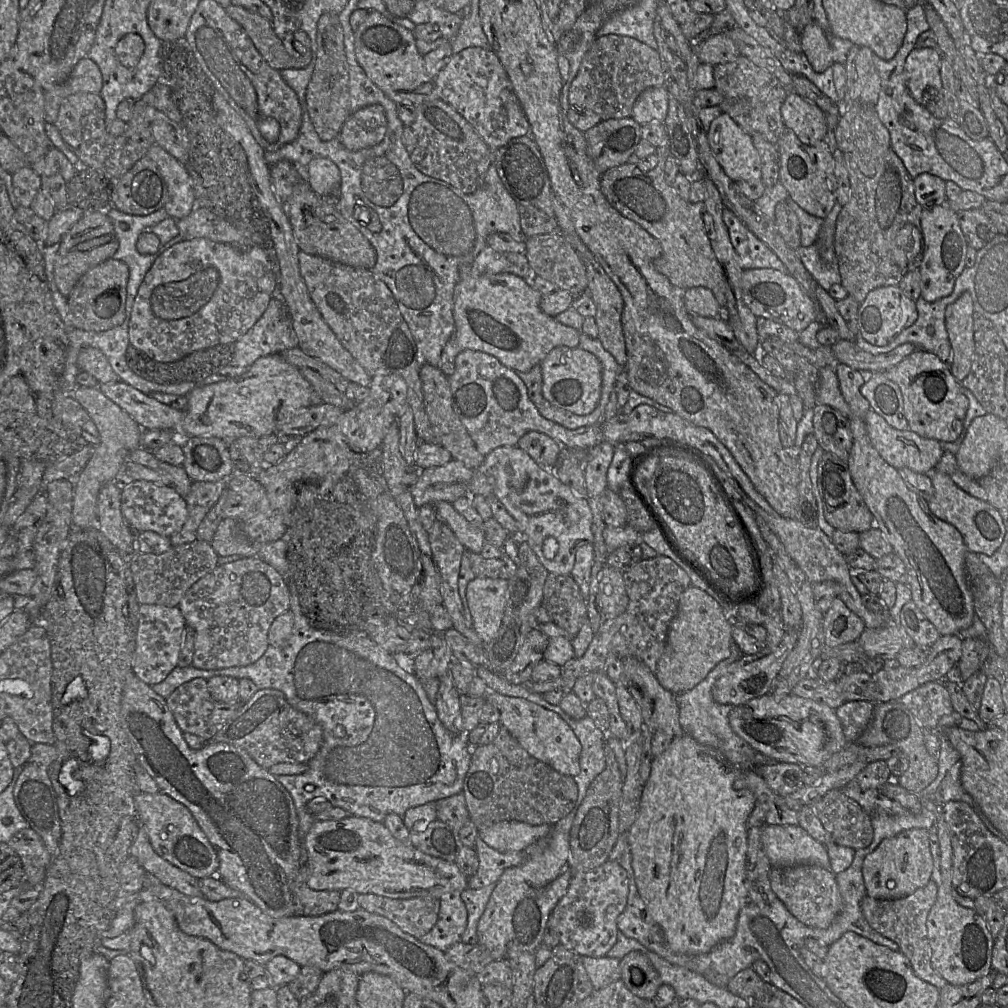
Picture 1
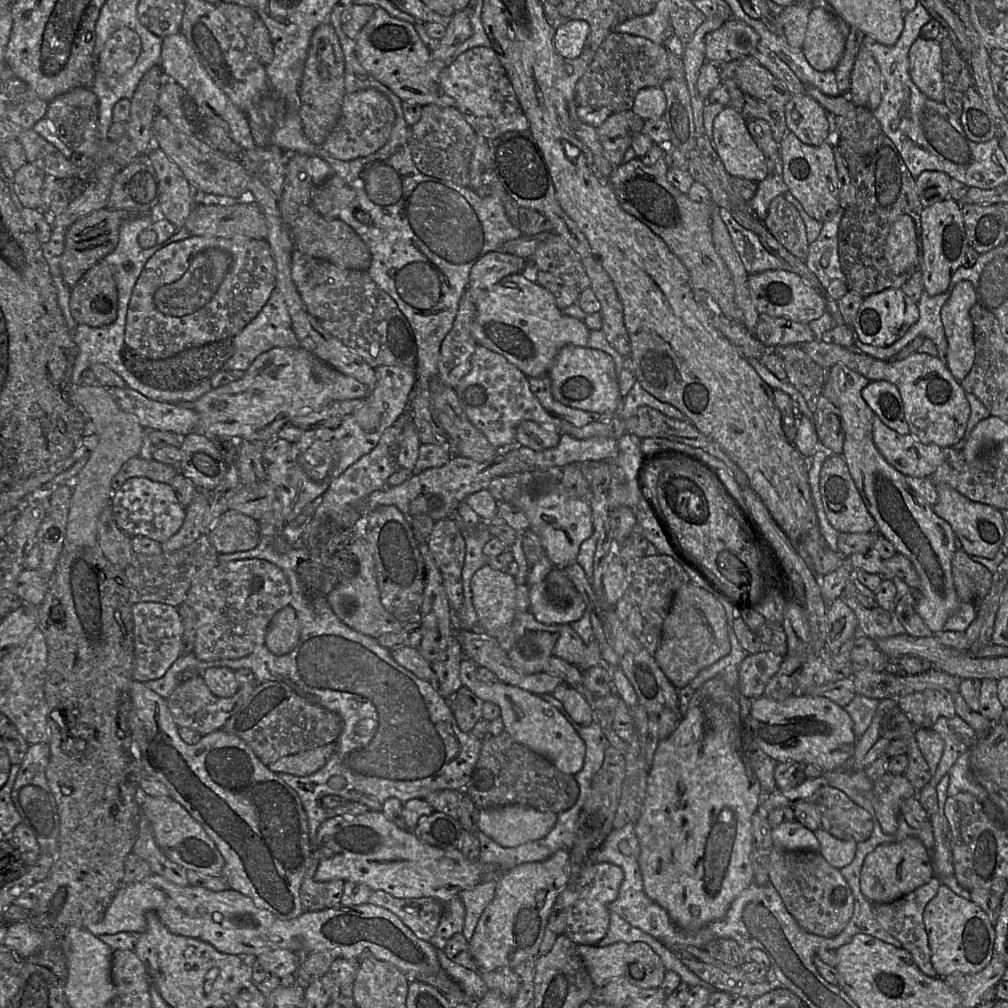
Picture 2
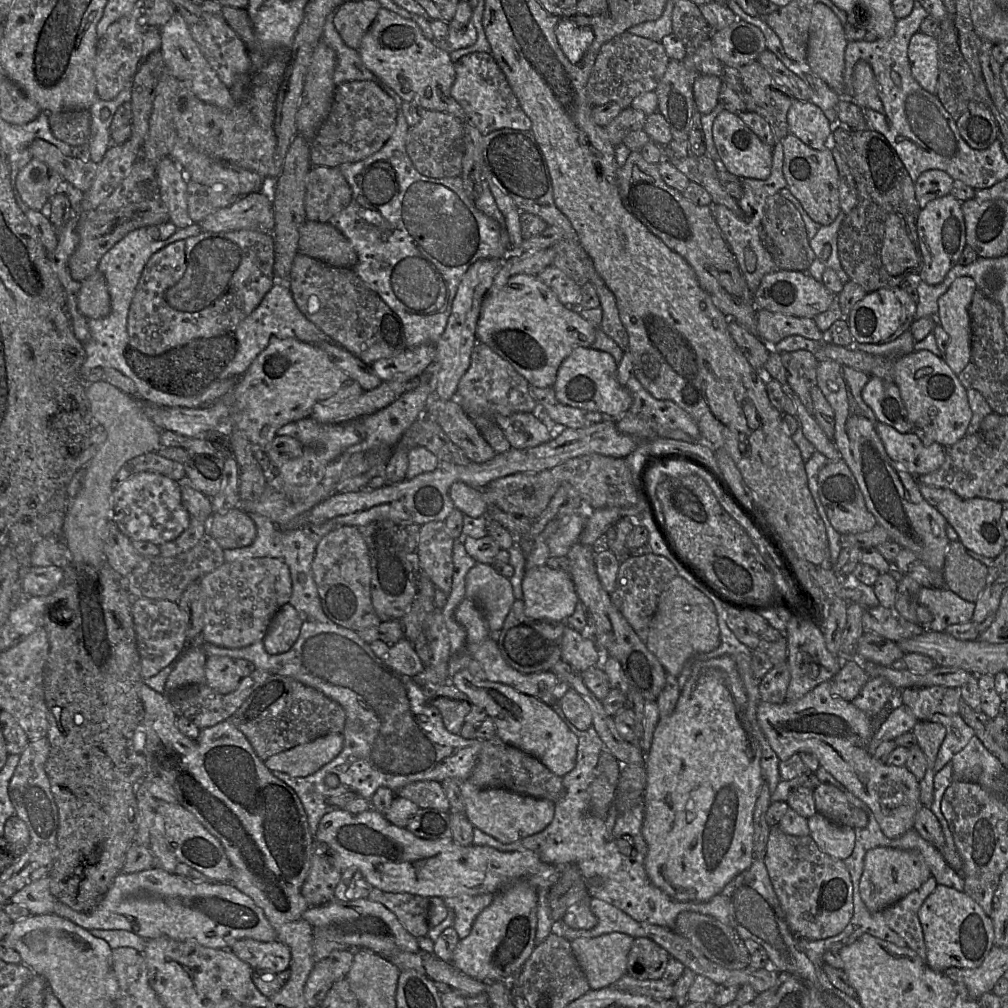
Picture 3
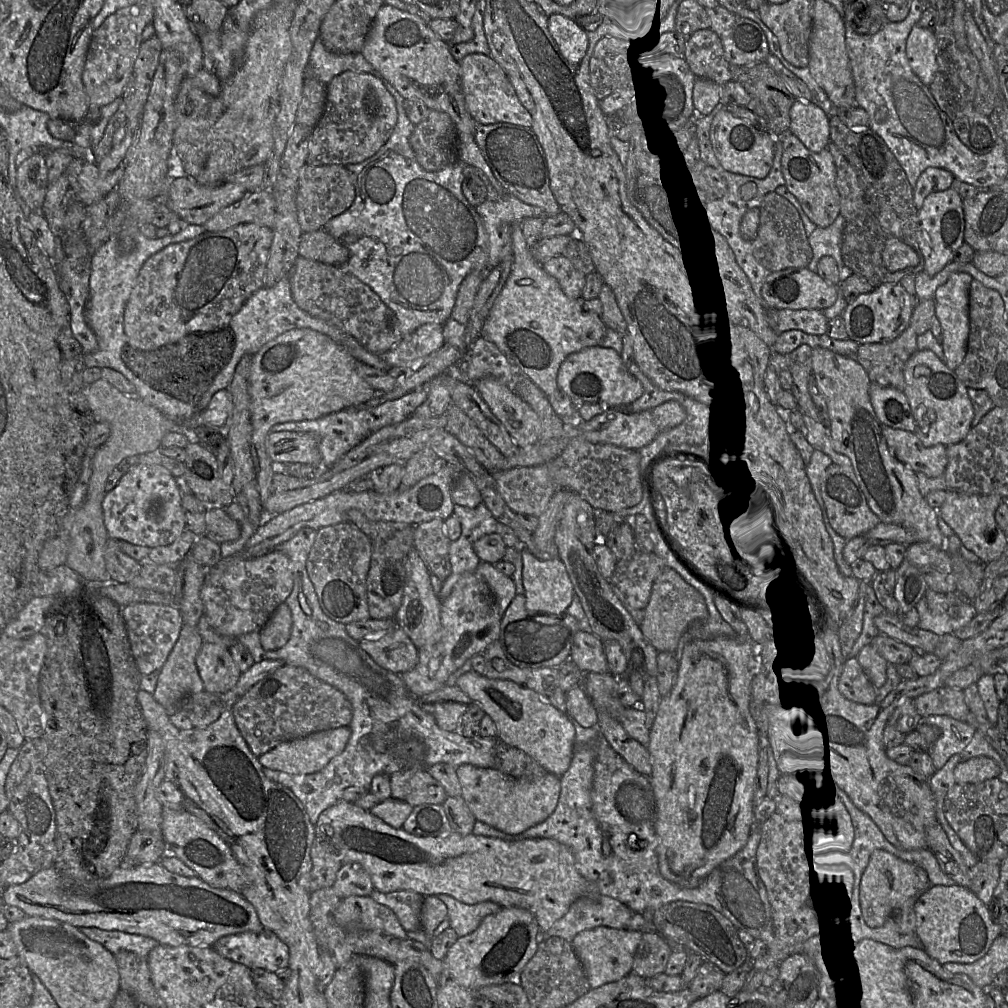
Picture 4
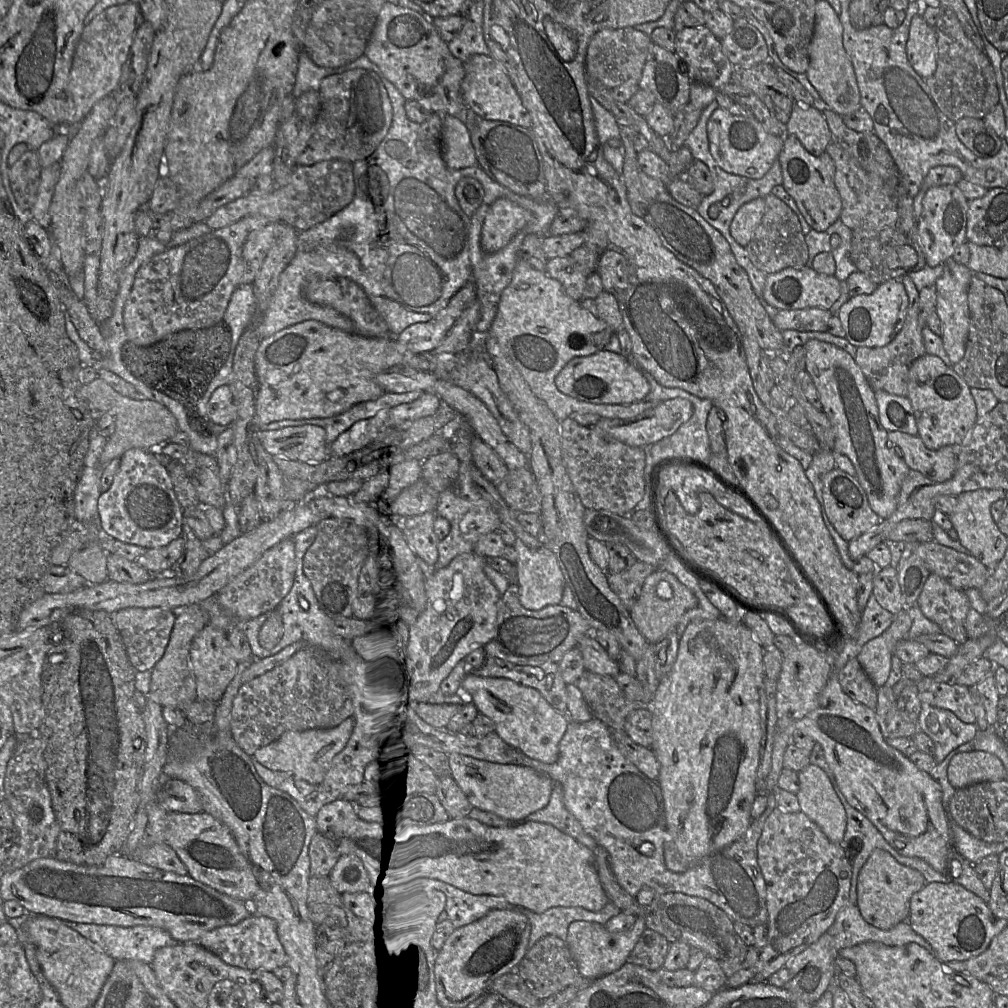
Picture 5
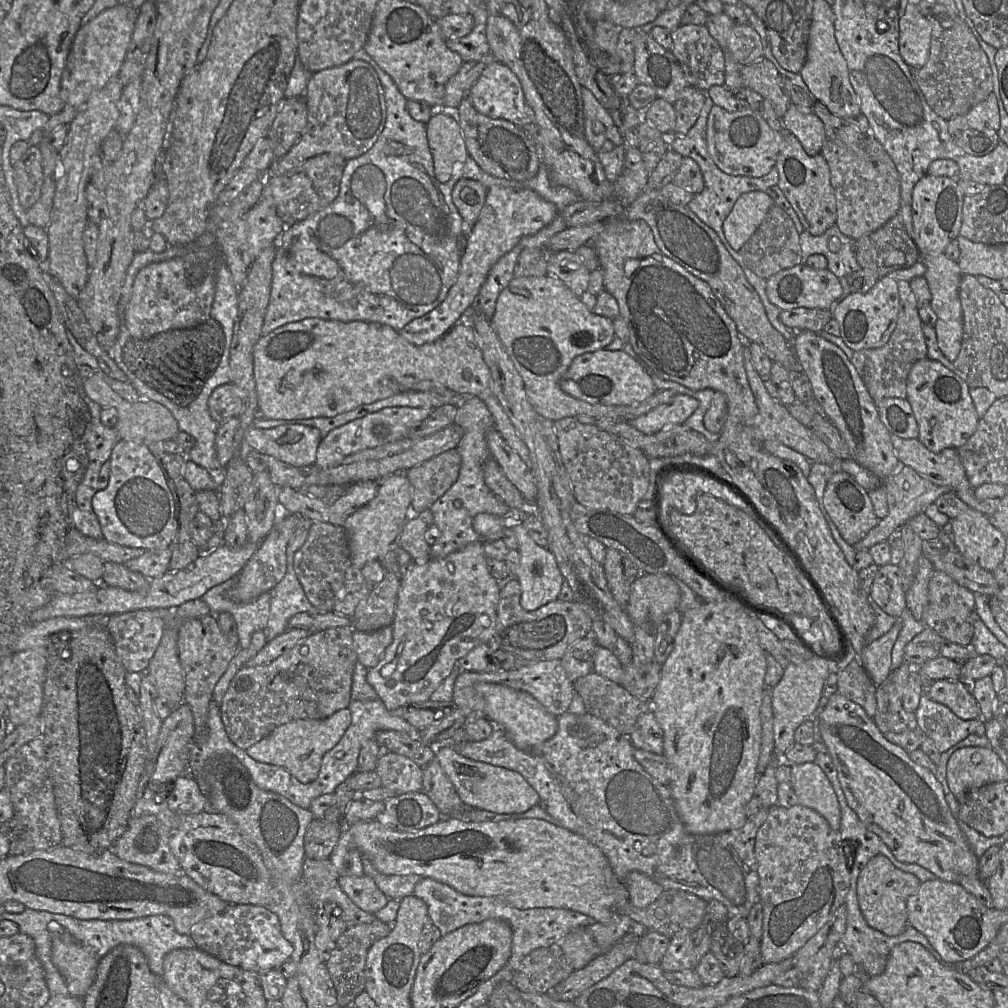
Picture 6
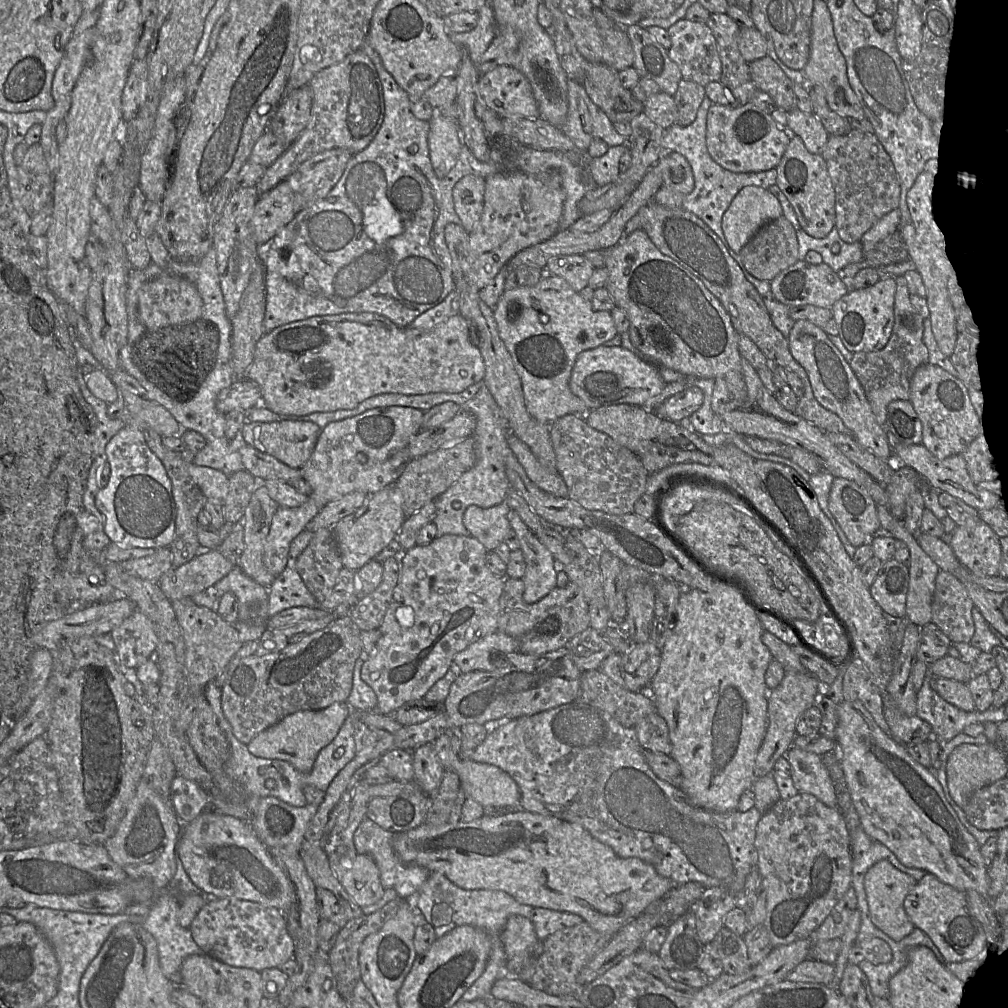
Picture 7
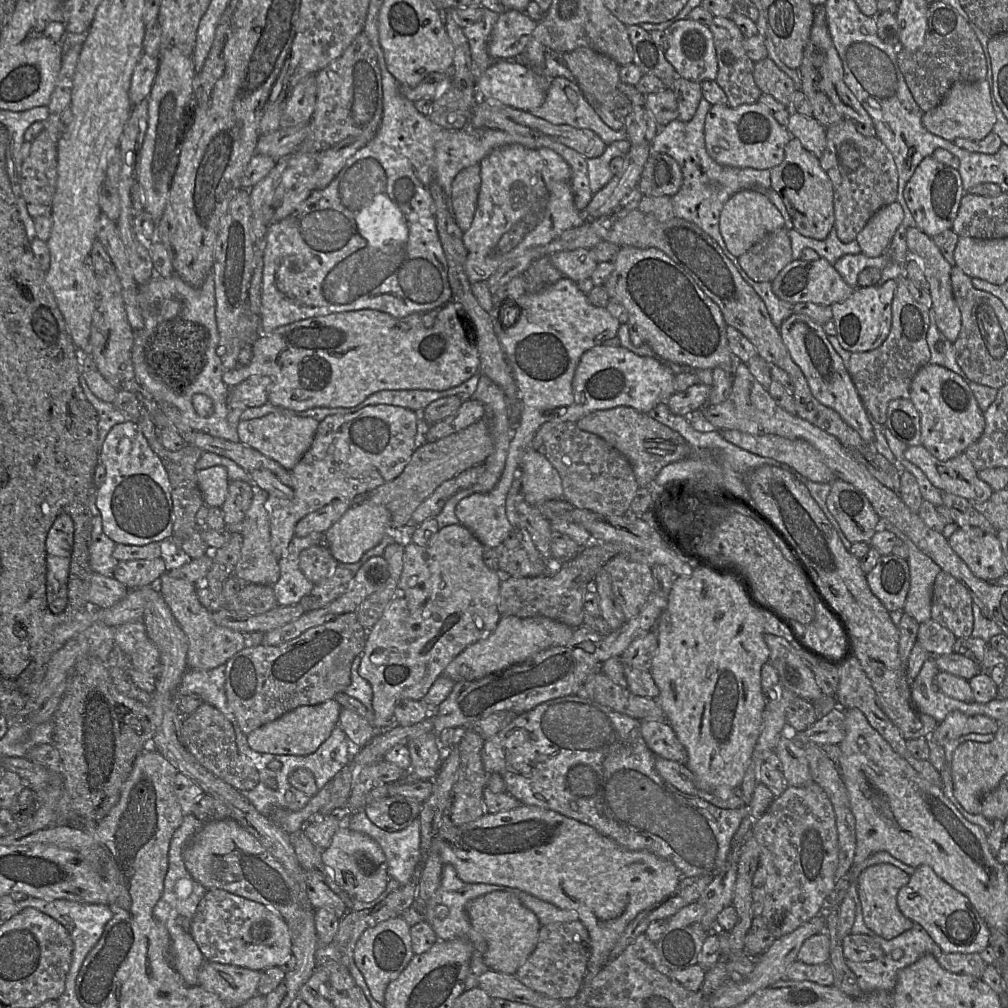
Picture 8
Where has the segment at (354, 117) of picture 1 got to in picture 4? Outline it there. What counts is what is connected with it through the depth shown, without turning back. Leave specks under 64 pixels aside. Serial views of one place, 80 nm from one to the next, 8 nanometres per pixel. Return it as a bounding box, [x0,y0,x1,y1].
[307,72,397,167]

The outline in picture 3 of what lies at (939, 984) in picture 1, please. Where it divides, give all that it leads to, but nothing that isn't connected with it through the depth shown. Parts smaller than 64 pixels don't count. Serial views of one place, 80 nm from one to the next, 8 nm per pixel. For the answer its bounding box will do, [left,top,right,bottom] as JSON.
[882,876,938,960]

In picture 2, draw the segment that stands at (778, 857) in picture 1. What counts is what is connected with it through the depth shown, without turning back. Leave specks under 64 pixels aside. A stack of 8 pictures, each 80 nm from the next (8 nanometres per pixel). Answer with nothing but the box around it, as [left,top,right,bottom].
[773,820,820,852]

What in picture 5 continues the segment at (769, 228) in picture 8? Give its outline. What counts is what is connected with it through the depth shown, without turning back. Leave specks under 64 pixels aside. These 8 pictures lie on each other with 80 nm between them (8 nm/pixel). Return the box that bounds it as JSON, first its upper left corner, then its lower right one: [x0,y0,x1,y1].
[730,197,765,247]

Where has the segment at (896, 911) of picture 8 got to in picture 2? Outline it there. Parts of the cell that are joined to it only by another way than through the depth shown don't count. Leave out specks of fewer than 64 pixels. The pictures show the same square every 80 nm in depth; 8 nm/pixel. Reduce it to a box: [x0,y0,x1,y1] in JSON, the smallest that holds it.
[860,837,934,904]

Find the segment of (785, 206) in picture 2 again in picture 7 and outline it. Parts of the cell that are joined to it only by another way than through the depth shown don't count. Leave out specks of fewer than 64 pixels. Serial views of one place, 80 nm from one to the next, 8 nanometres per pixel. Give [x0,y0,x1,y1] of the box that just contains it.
[739,217,798,282]

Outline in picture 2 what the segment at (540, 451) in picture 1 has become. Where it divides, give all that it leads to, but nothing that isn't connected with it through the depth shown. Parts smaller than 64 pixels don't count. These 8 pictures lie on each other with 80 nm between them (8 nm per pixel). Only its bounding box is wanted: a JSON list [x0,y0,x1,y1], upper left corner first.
[516,421,560,451]

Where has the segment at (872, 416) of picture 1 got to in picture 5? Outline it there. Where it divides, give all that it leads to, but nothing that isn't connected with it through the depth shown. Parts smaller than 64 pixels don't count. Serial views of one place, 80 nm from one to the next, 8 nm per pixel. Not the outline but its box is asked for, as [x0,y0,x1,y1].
[888,431,956,482]

